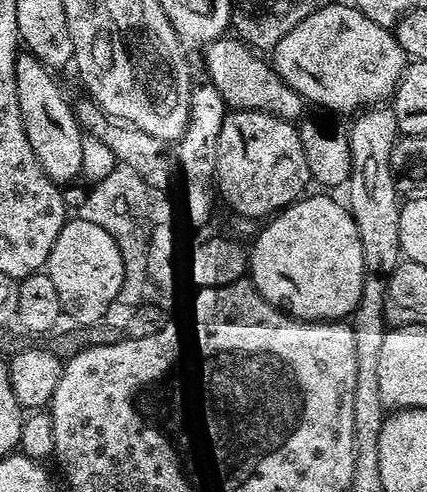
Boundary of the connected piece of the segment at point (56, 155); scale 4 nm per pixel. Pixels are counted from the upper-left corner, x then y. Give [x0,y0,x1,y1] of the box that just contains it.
[16,52,84,184]

